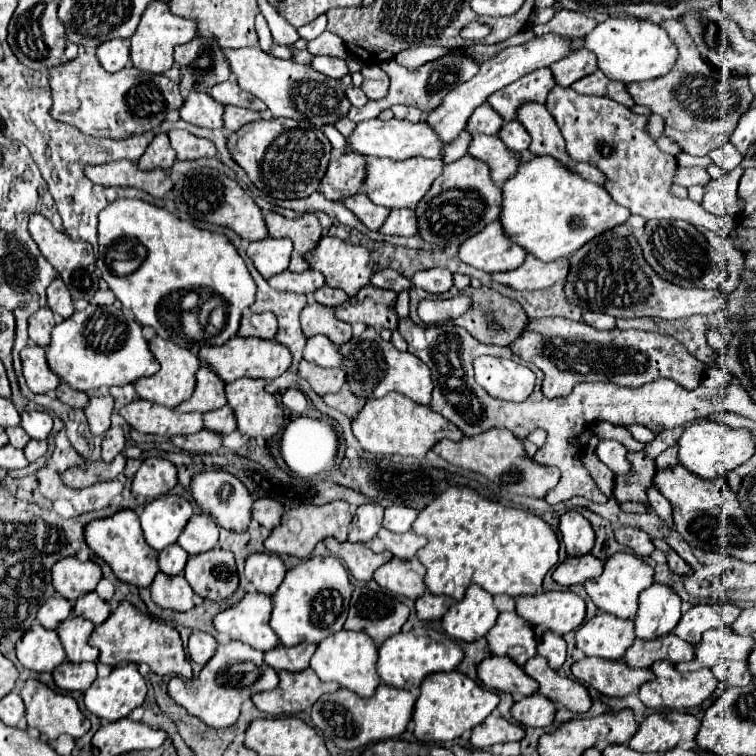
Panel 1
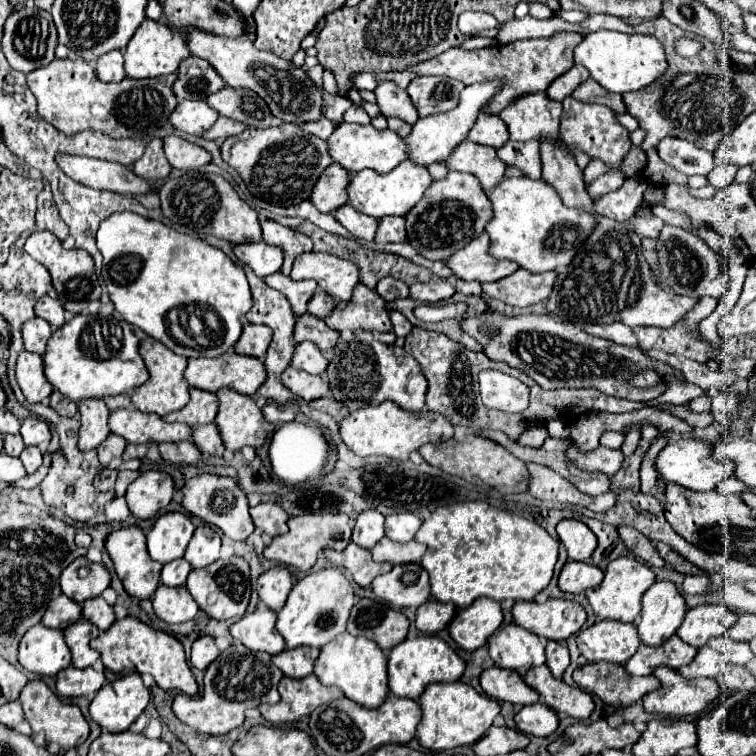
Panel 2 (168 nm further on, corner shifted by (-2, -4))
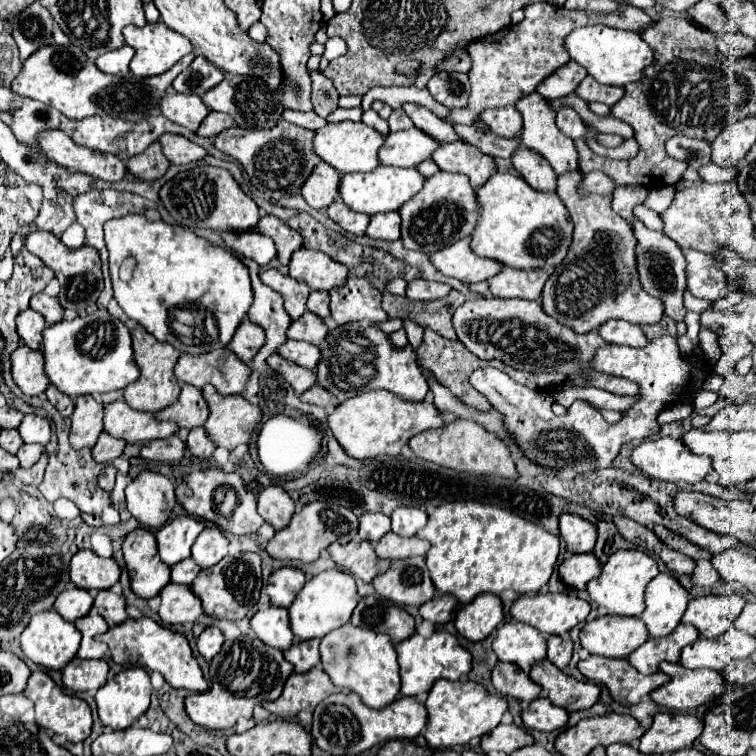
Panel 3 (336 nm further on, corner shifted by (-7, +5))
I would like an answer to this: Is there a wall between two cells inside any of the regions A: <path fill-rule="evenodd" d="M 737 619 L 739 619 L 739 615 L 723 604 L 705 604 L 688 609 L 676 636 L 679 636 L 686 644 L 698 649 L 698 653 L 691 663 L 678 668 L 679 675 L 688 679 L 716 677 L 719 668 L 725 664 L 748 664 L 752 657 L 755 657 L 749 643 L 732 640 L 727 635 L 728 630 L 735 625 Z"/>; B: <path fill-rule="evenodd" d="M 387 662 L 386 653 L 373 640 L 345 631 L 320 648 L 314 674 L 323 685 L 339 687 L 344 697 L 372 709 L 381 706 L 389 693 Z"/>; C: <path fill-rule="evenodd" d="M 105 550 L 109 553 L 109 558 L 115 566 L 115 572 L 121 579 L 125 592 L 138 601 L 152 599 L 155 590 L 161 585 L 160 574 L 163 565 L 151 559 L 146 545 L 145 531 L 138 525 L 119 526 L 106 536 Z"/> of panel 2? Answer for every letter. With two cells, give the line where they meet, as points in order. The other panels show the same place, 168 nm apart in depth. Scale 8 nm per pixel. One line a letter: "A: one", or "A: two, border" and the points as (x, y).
A: two, border (726, 634), (711, 637), (698, 649)
B: one
C: one

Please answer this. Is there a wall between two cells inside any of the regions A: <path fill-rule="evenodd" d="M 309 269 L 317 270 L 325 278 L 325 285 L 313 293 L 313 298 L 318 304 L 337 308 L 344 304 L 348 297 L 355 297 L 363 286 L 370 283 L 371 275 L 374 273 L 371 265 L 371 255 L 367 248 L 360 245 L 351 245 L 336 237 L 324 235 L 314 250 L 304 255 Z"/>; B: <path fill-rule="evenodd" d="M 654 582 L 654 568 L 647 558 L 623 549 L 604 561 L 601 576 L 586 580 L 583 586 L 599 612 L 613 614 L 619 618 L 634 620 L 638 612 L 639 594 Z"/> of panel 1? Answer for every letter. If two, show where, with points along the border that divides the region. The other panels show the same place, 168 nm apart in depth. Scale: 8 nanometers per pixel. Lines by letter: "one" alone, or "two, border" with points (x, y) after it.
A: two, border (325, 285), (337, 287), (347, 297)
B: one

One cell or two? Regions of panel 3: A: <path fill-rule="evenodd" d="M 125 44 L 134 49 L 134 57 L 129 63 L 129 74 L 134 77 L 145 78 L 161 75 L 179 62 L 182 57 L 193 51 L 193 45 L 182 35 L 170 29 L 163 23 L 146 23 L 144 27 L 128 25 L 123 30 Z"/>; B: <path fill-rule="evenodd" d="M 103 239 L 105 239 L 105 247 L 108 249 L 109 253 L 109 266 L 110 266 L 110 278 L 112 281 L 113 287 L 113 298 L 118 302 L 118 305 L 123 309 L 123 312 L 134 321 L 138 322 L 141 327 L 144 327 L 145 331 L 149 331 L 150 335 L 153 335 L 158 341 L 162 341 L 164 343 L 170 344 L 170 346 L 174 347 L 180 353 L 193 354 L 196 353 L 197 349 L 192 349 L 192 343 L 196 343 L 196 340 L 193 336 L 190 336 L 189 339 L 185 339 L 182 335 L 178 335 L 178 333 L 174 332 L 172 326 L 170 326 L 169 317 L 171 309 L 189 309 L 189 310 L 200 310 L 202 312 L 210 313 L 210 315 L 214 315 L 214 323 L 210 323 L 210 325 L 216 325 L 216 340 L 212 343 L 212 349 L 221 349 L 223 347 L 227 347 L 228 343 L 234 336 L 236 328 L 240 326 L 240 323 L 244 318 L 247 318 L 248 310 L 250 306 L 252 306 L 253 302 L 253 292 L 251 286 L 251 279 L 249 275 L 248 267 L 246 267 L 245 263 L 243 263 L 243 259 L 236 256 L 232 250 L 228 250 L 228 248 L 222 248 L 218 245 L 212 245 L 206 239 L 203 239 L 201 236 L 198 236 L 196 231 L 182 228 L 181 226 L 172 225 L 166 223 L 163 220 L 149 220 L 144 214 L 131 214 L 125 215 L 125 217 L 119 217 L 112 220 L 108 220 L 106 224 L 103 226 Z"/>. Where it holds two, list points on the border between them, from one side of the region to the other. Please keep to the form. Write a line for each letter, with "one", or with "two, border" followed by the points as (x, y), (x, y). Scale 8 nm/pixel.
A: one
B: one

